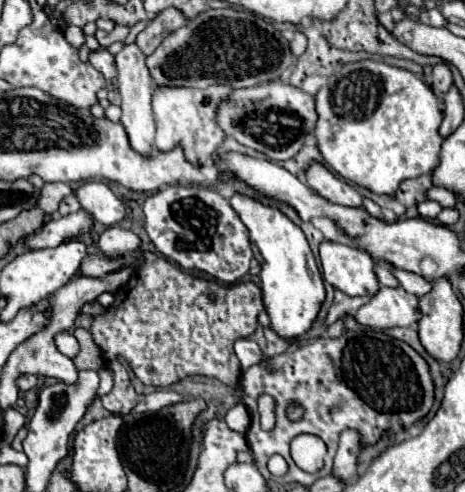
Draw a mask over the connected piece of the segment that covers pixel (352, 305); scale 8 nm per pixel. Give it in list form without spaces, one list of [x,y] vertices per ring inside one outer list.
[[[335,292],[335,298],[333,298],[333,304],[331,304],[331,308],[327,310],[327,316],[325,316],[325,326],[331,326],[333,322],[337,322],[341,316],[345,316],[345,314],[353,314],[357,308],[361,308],[361,304],[365,304],[369,298],[365,296],[365,298],[361,298],[361,296],[357,296],[357,298],[349,298],[349,296],[345,296],[343,292]]]

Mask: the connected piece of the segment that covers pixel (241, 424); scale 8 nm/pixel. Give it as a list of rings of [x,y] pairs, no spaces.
[[[239,402],[235,408],[231,408],[231,410],[227,412],[225,422],[227,422],[227,426],[229,426],[233,432],[245,434],[247,428],[249,428],[249,414],[247,414],[247,408]]]

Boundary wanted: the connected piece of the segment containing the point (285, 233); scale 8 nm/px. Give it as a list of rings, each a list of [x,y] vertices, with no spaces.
[[[237,192],[229,198],[229,204],[249,230],[253,254],[261,266],[261,294],[271,318],[271,328],[285,338],[297,338],[305,334],[313,326],[321,302],[325,300],[325,288],[303,230],[295,222],[291,222],[279,208],[267,206],[251,196]]]

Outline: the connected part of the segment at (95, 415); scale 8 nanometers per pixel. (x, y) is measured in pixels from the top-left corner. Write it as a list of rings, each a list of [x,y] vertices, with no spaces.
[[[95,398],[91,404],[89,404],[89,408],[87,408],[87,412],[85,412],[85,416],[79,420],[79,423],[77,424],[75,431],[70,436],[69,443],[72,447],[73,440],[75,437],[75,434],[79,429],[81,429],[82,425],[88,425],[89,422],[93,422],[93,420],[99,420],[99,418],[105,418],[109,412],[103,408],[103,404],[101,404],[101,400],[99,398]]]

